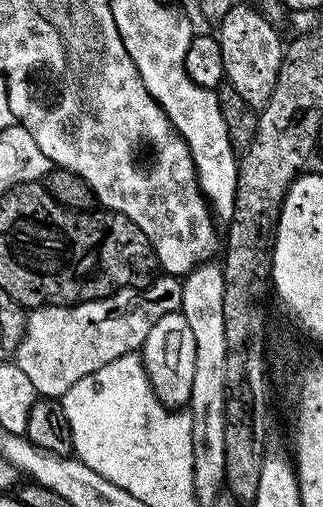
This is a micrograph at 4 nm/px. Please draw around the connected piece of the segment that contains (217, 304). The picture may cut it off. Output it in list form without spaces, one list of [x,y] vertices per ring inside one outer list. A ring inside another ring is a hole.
[[[203,263],[195,266],[182,281],[183,301],[180,312],[188,319],[192,335],[196,335],[196,371],[192,375],[192,387],[188,412],[192,423],[192,451],[194,452],[194,488],[219,489],[226,480],[224,431],[227,424],[226,401],[226,341],[224,325],[224,307],[222,295],[221,264]]]

